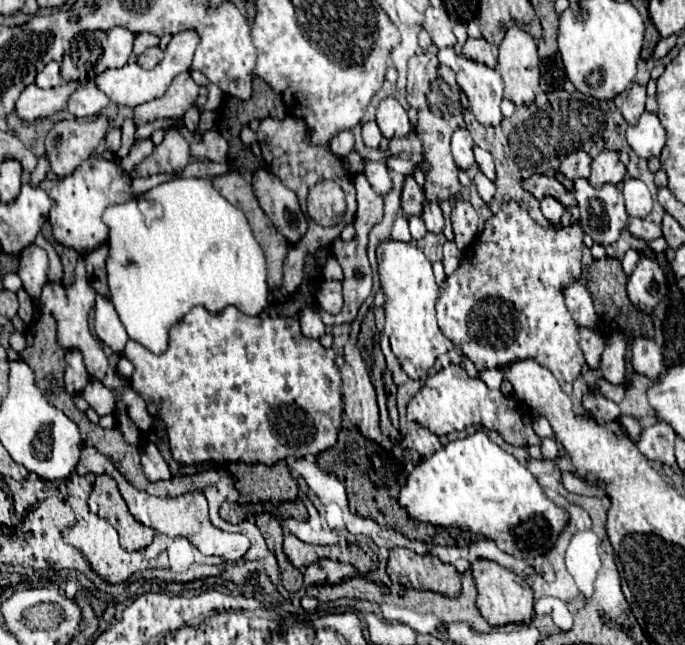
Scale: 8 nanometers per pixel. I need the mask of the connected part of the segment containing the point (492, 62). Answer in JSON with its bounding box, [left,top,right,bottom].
[462,38,496,68]

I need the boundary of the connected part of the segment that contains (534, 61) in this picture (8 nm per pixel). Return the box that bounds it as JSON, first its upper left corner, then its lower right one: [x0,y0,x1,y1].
[498,28,540,108]

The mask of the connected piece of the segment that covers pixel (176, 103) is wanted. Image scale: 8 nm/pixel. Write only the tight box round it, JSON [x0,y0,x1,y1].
[134,72,198,124]

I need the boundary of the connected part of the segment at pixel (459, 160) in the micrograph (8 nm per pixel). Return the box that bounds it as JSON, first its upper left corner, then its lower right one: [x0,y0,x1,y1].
[452,128,474,170]

